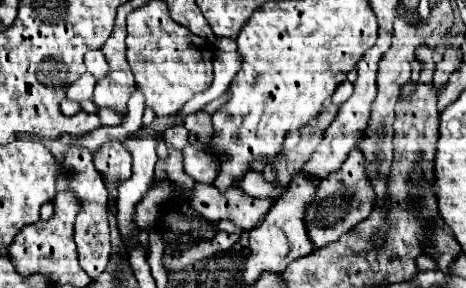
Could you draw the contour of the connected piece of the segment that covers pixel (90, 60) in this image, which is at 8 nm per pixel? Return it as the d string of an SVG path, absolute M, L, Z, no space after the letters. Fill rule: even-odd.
M92 50L84 56L84 64L86 64L86 70L96 78L100 80L106 72L108 72L108 64L104 60L104 54L100 50Z

